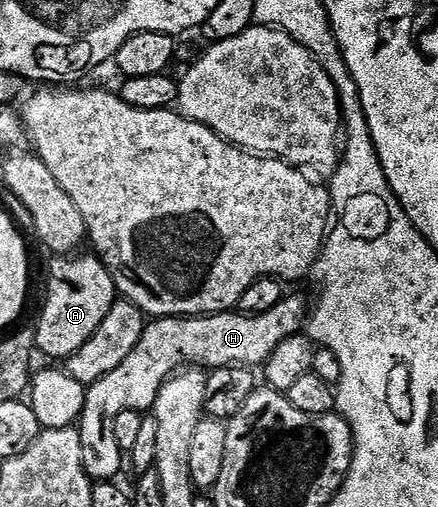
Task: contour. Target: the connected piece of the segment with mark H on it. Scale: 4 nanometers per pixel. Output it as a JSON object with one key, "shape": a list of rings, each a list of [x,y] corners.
{"shape":[[[289,294],[266,312],[250,314],[240,310],[230,310],[215,312],[211,316],[157,318],[146,323],[143,338],[139,338],[139,346],[135,346],[135,350],[131,350],[131,354],[127,354],[127,359],[120,366],[115,366],[115,370],[111,370],[111,374],[103,374],[103,378],[99,378],[99,382],[88,385],[85,394],[85,409],[81,412],[79,421],[79,431],[81,440],[85,443],[85,469],[89,471],[90,477],[97,482],[116,481],[121,467],[127,464],[127,450],[123,446],[119,446],[119,438],[115,438],[115,422],[119,418],[119,414],[123,414],[127,410],[144,413],[146,410],[152,409],[165,381],[186,366],[200,366],[202,369],[212,370],[234,366],[256,369],[258,366],[265,365],[275,354],[275,350],[279,350],[281,342],[287,342],[287,338],[298,335],[306,327],[310,312],[310,301],[308,304],[303,297]]]}

